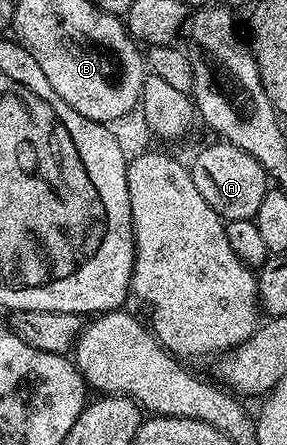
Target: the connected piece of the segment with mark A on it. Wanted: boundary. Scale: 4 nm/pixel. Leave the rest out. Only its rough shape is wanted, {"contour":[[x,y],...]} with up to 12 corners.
{"contour":[[215,142],[190,162],[221,219],[255,220],[270,189],[250,153]]}

